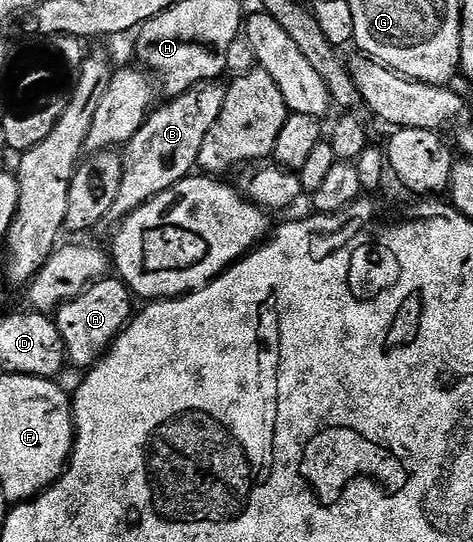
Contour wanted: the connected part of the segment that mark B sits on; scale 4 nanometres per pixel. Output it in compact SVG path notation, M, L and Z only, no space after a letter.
M220 81L198 83L186 93L164 101L168 103L162 104L160 108L157 106L149 114L138 133L134 133L134 137L123 148L122 185L106 216L109 224L119 224L120 220L134 213L134 209L148 203L155 195L170 189L178 181L189 178L197 170L202 141L206 133L210 133L210 125L218 121L218 113L222 113L225 90L225 84Z

